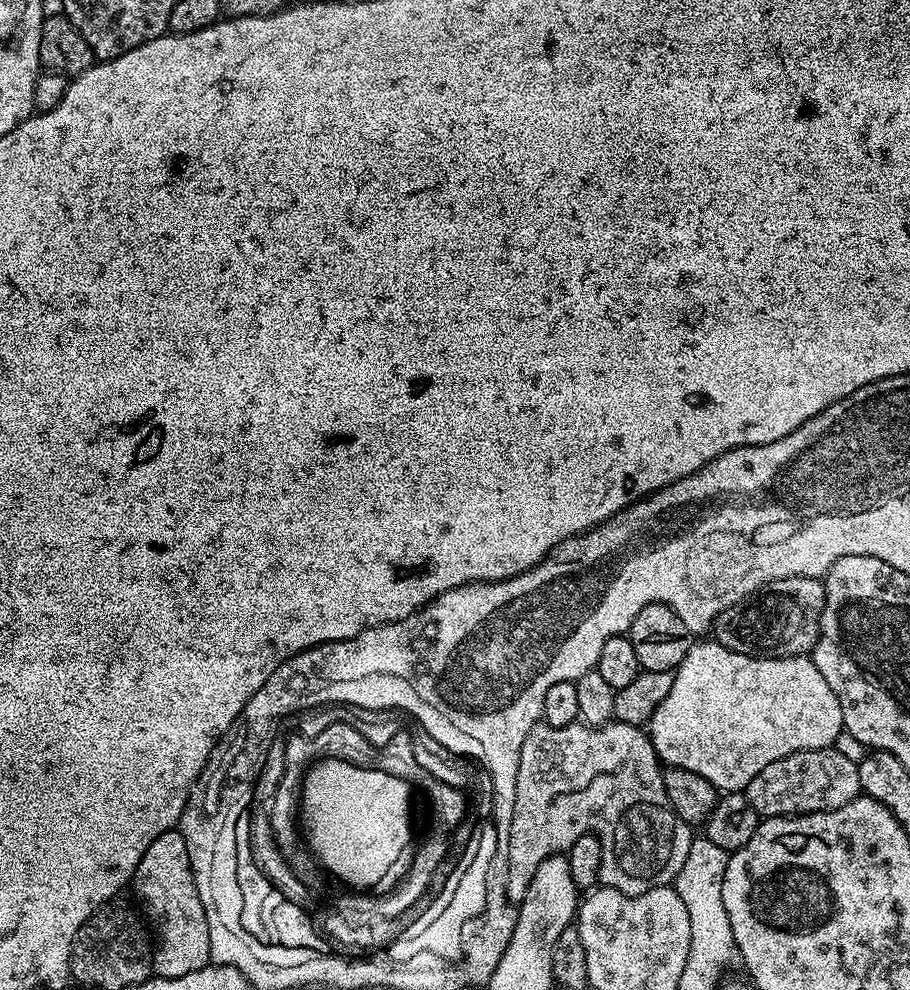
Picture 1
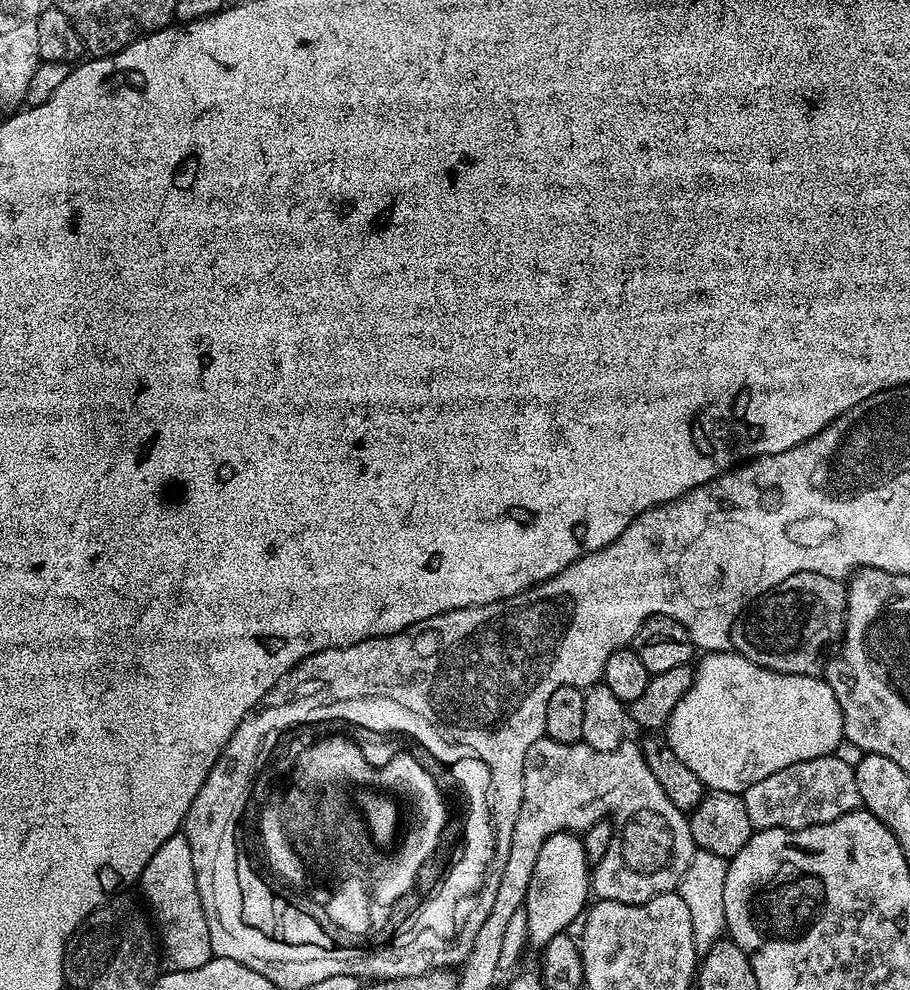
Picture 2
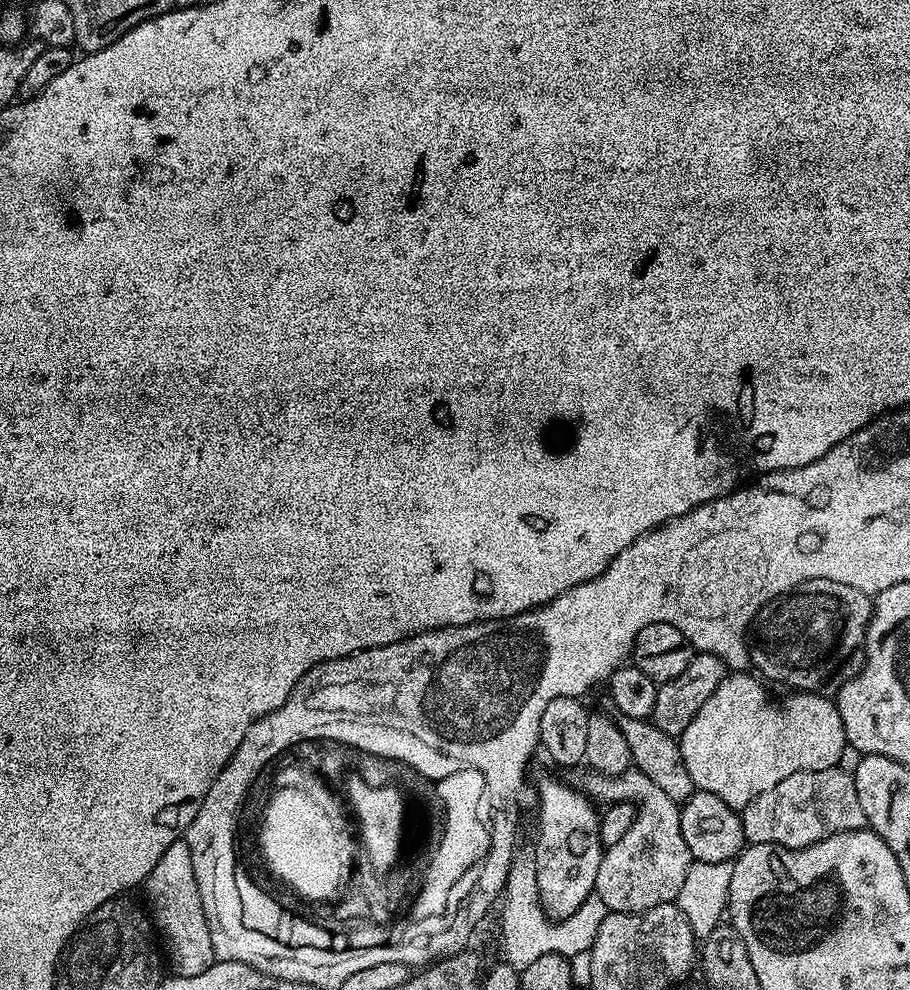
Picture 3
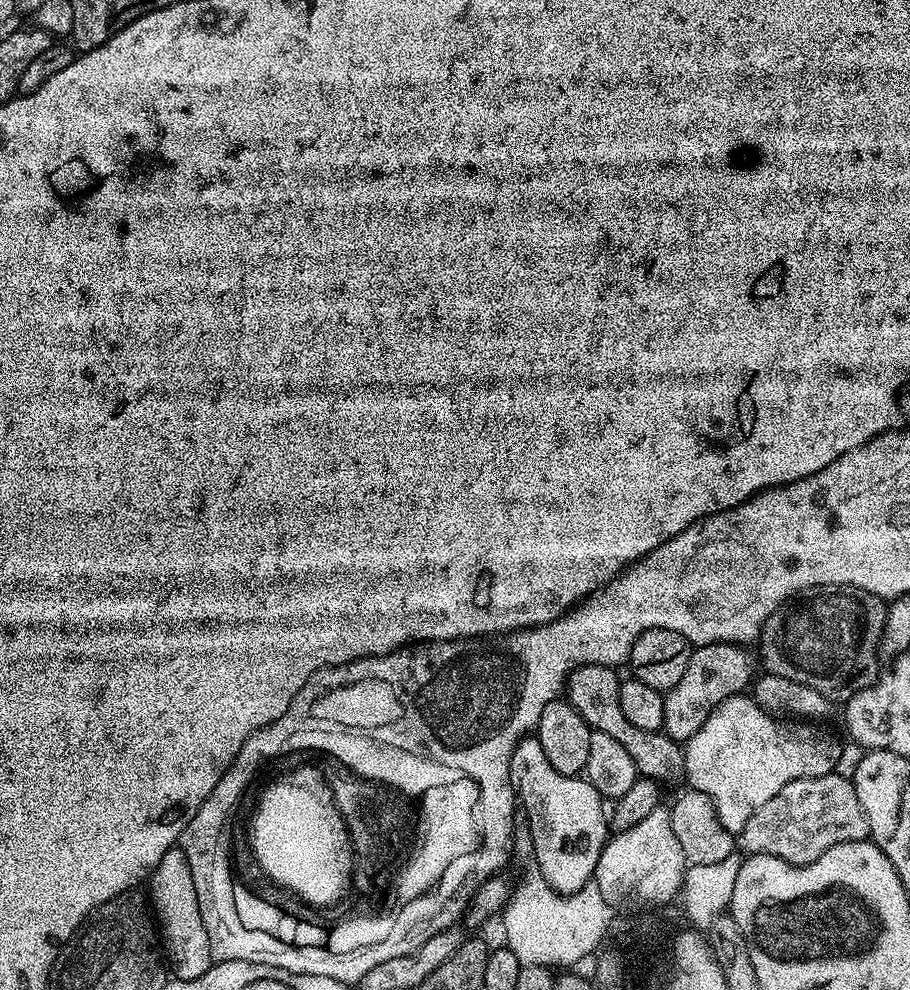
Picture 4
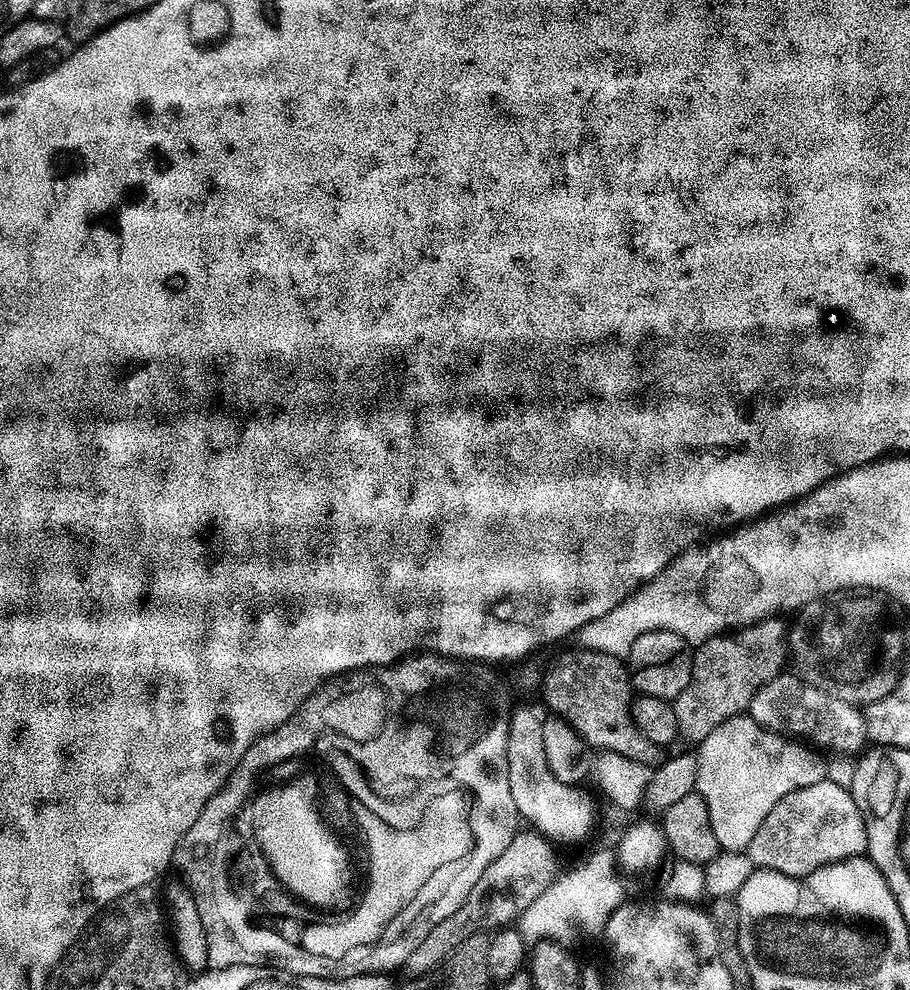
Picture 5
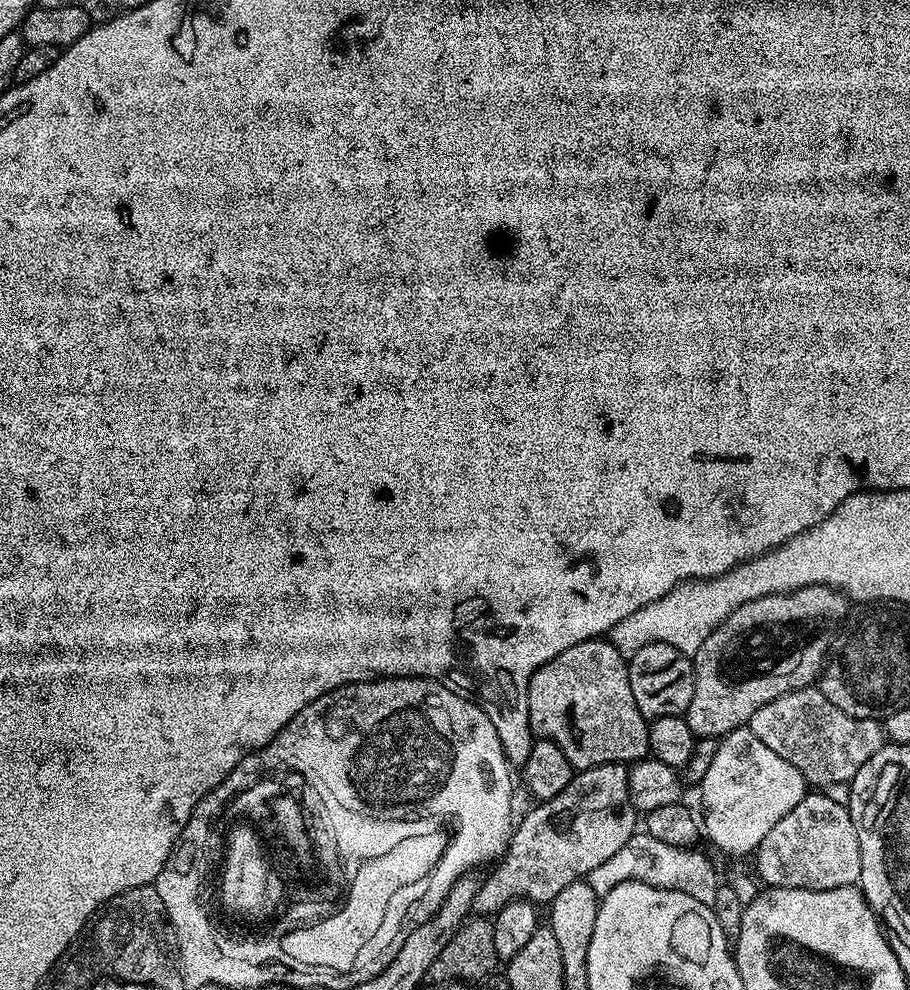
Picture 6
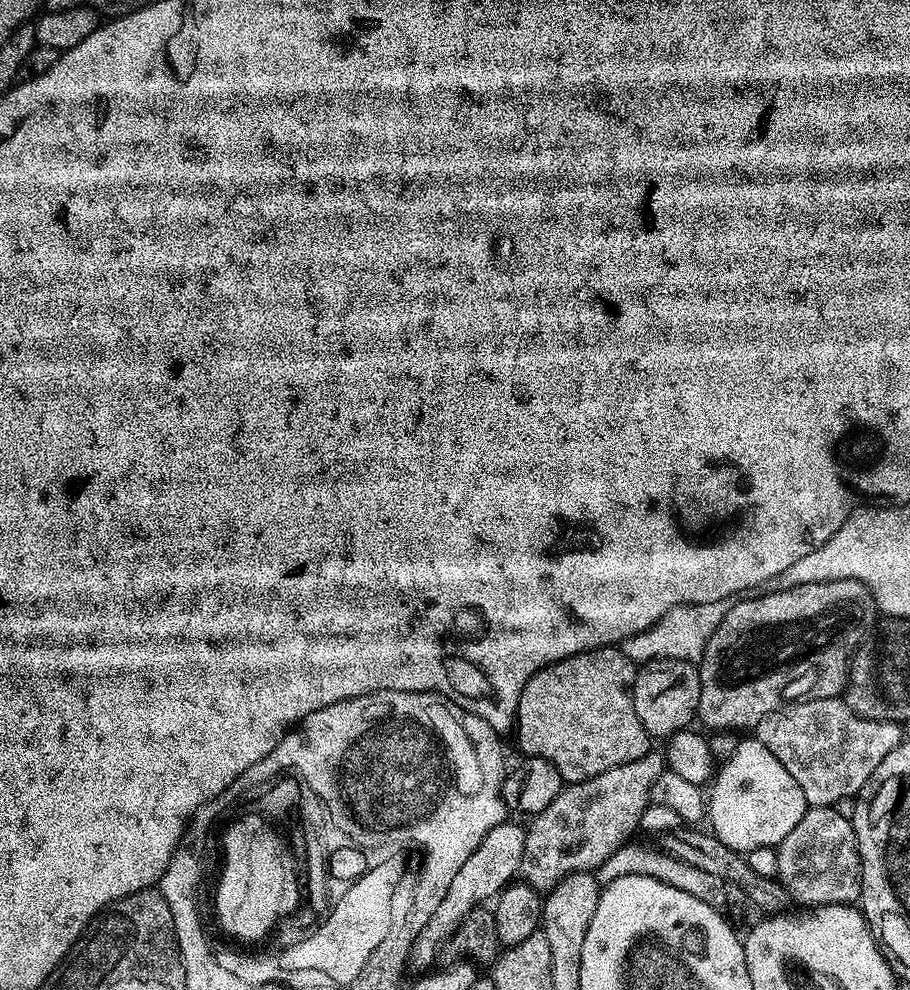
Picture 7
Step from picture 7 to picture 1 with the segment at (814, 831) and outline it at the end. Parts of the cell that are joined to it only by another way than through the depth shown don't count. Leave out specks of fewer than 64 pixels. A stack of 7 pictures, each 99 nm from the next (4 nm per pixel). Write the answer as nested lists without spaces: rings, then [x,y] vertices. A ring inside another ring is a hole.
[[[836,747],[802,750],[770,762],[766,770],[758,770],[748,783],[746,795],[750,806],[761,816],[805,816],[811,812],[838,810],[846,802],[861,795],[860,766],[850,762]]]

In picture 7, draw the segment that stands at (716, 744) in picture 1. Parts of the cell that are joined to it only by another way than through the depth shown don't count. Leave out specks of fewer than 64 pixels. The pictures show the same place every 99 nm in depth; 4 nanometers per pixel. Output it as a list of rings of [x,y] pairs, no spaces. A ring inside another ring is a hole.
[[[755,738],[742,741],[733,750],[732,757],[725,762],[722,772],[717,773],[711,788],[706,813],[707,821],[712,822],[711,835],[741,854],[759,847],[775,849],[782,838],[798,826],[810,807],[798,782],[790,778],[786,766],[782,766],[782,762],[778,762],[778,758],[774,758],[774,754]]]

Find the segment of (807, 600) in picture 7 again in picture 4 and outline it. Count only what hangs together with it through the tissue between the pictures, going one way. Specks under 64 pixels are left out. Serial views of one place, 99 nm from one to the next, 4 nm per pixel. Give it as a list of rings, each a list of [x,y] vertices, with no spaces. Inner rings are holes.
[[[702,644],[693,647],[692,657],[686,666],[686,674],[682,674],[676,685],[664,693],[666,706],[662,729],[664,735],[677,742],[686,742],[691,736],[698,734],[698,730],[702,730],[706,718],[710,718],[712,711],[723,700],[749,691],[757,675],[758,664],[754,656],[752,661],[748,650],[742,644]]]

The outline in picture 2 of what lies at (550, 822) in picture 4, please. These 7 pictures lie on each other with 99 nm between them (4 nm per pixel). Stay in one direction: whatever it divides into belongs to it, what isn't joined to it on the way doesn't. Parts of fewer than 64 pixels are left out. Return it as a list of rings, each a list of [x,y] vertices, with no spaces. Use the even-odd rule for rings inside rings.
[[[556,832],[546,838],[538,854],[538,862],[534,862],[534,874],[530,878],[522,909],[528,918],[528,944],[540,950],[550,942],[550,938],[560,932],[568,932],[572,923],[581,919],[589,903],[588,896],[590,897],[590,865],[584,853],[583,839],[571,832]]]

